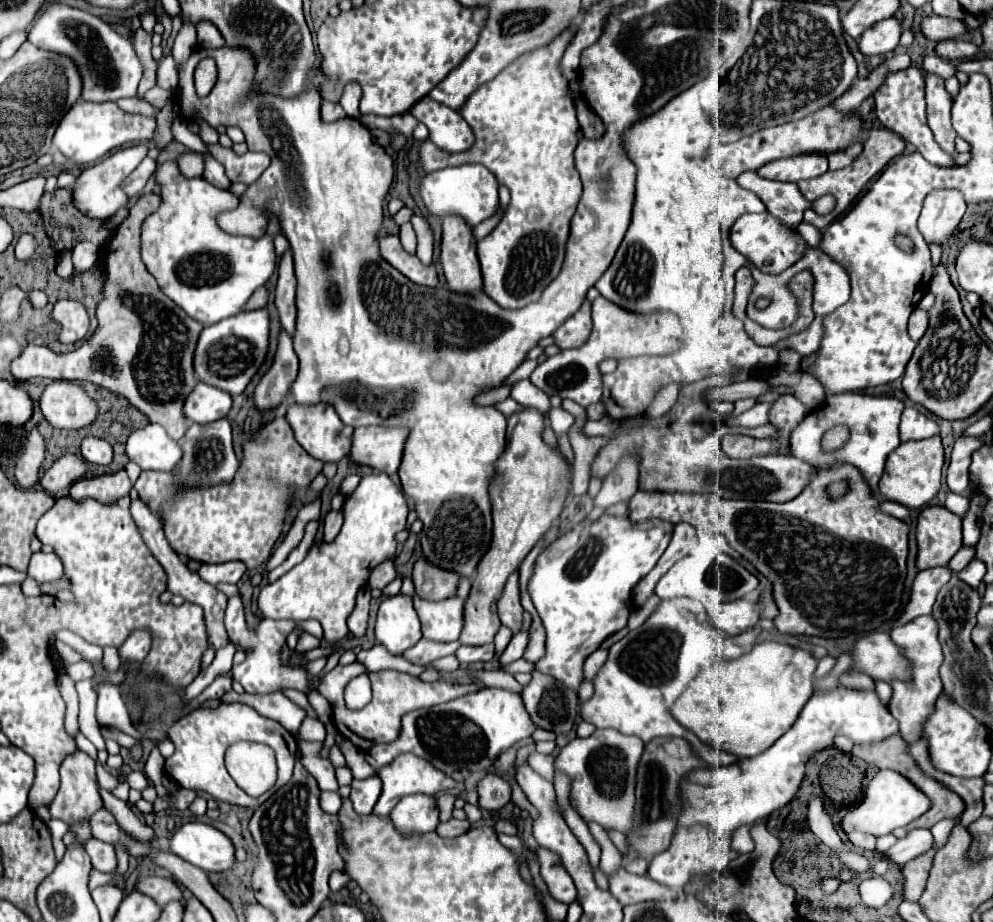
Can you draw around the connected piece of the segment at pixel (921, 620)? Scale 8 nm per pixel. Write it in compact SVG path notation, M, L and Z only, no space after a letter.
M920 615L916 619L912 619L910 623L892 629L890 639L898 645L902 657L910 663L910 679L908 681L896 679L890 683L892 697L888 701L888 711L900 723L900 733L902 733L904 741L914 743L920 739L926 715L930 715L934 711L936 697L942 693L942 681L938 677L938 669L940 669L944 657L942 657L942 647L938 641L938 623L934 621L932 615Z

